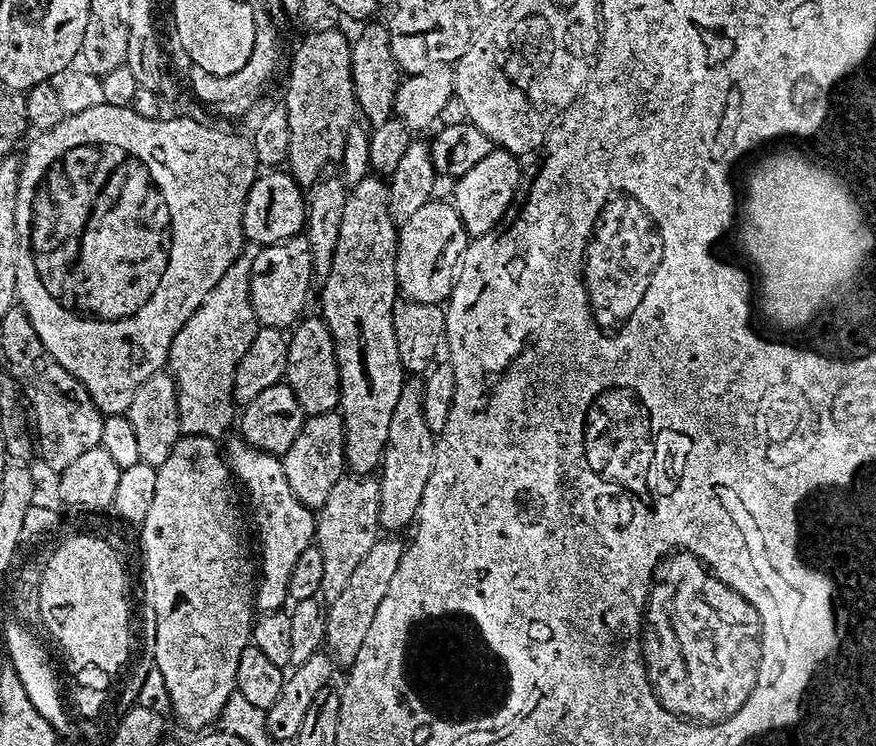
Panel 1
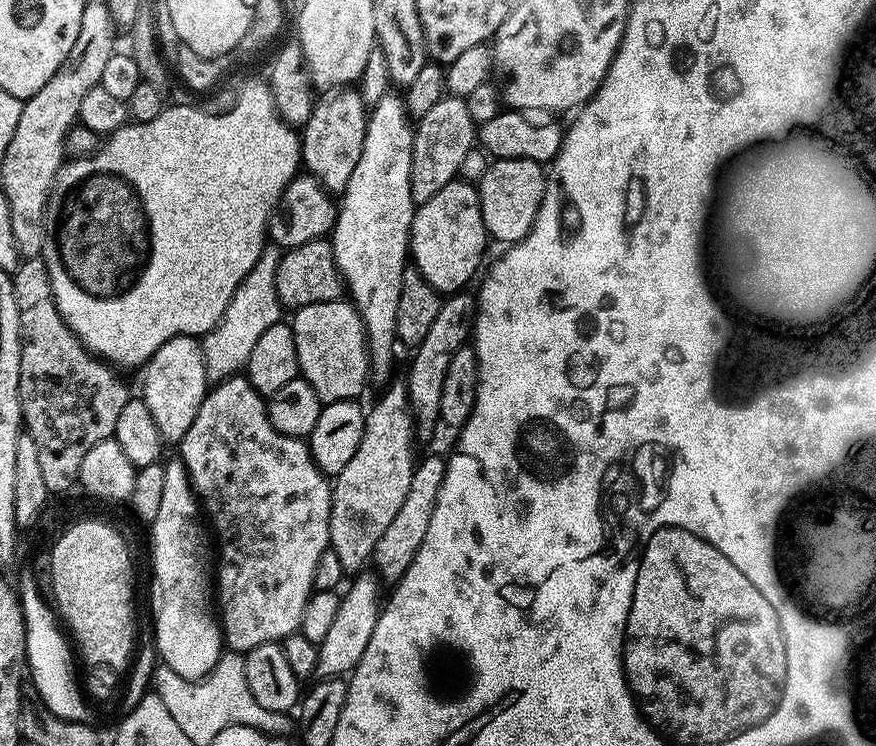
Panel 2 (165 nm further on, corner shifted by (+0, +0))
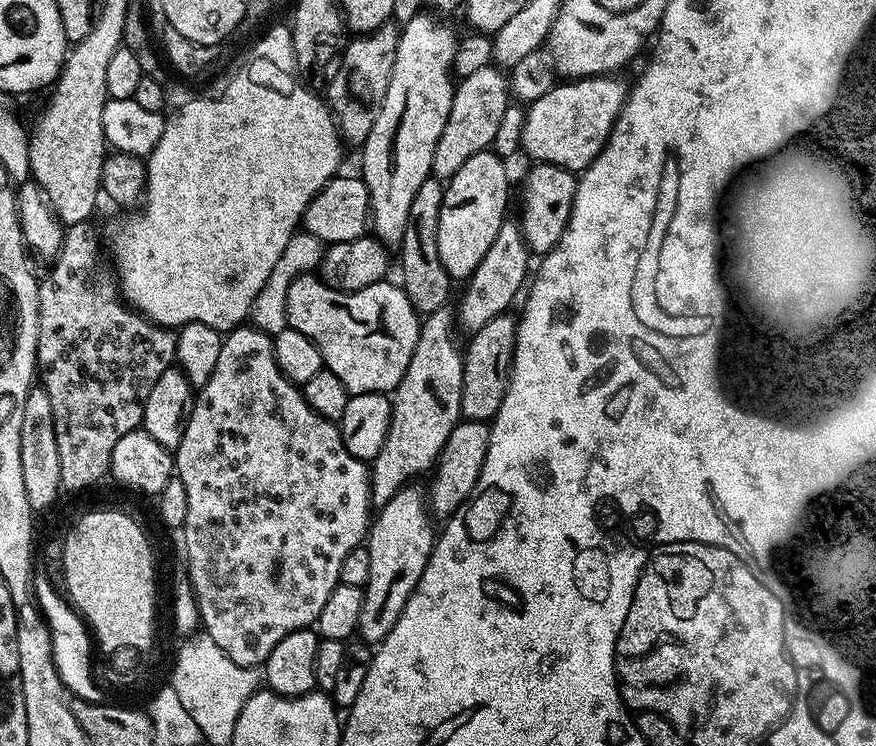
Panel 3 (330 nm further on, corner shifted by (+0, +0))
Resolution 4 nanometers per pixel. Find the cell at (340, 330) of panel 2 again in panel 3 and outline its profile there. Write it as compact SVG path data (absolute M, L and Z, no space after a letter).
M305 274L292 283L286 294L288 327L298 330L298 334L306 334L306 338L310 338L314 346L318 346L324 366L338 374L338 378L342 378L342 384L353 396L367 392L395 392L398 382L402 382L406 374L406 368L410 366L410 360L414 358L414 348L418 346L422 325L421 313L416 311L408 293L399 283L388 283L381 282L366 286L362 290L343 292L331 288L319 275Z

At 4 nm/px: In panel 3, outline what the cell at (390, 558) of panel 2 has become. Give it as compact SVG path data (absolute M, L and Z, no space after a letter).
M461 419L454 426L450 438L446 438L446 446L441 450L440 459L431 473L432 485L426 488L426 503L437 521L447 521L472 495L482 470L482 462L486 462L490 432L491 427L483 420Z

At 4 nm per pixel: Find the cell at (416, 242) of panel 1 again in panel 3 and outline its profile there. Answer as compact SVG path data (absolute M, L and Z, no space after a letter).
M491 150L474 154L453 176L447 177L444 202L438 218L438 258L453 281L464 282L486 258L508 208L508 168Z

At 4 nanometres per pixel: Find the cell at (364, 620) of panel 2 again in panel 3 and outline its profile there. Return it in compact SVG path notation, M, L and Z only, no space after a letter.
M416 486L400 488L390 502L379 505L366 537L370 576L363 586L364 601L358 636L369 646L380 645L386 634L394 630L410 594L426 570L426 562L438 539L437 533L432 533L434 520L426 503L425 489L412 487Z

